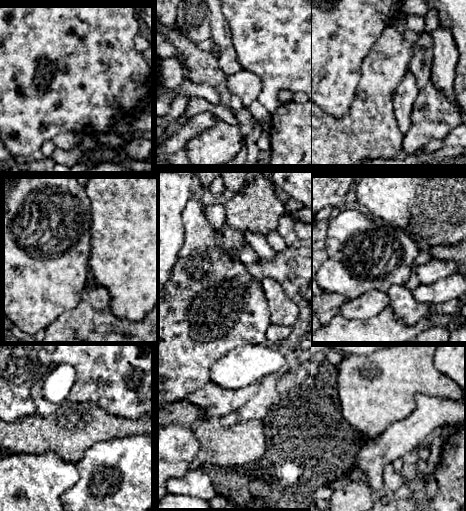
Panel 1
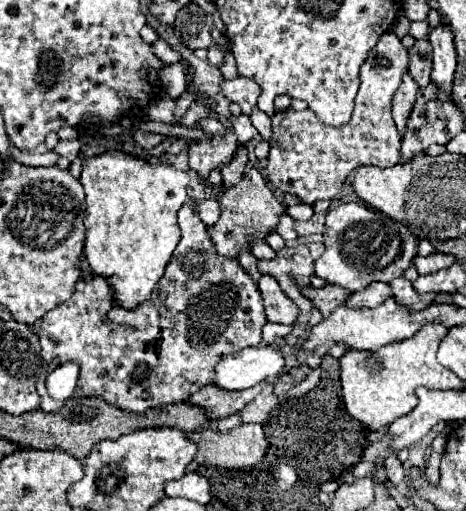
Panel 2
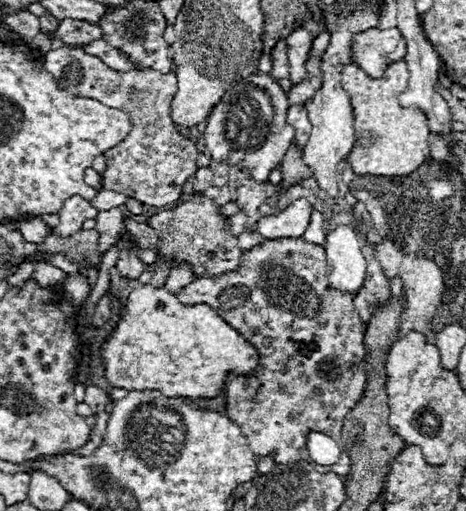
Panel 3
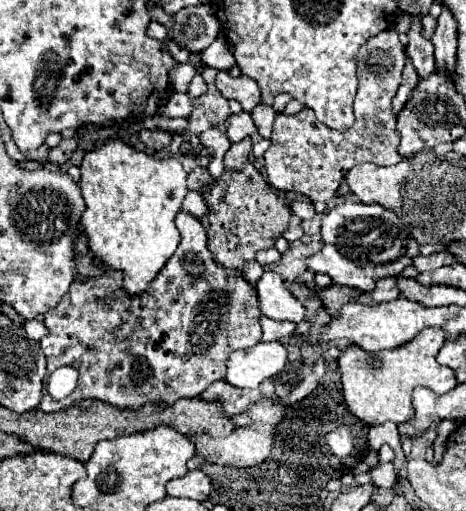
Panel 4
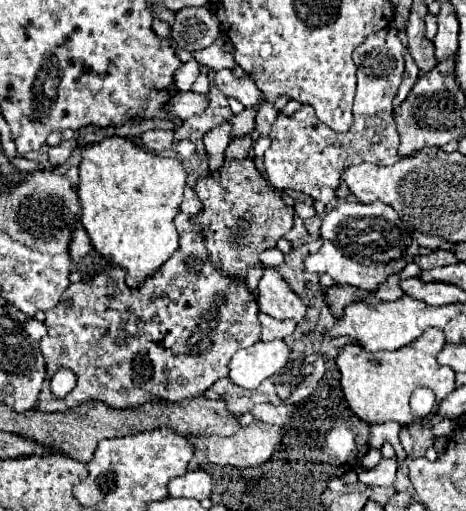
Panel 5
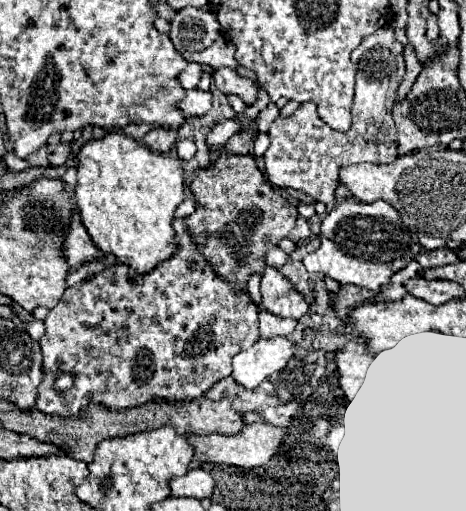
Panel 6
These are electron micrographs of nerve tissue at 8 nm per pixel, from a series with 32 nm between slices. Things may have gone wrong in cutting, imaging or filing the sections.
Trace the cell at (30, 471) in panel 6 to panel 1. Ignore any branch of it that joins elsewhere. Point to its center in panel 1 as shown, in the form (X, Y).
(24, 493)

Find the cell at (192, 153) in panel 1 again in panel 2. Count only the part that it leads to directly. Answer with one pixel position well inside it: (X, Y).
(204, 157)

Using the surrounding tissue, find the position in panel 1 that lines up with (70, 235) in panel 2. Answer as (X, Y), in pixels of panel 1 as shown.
(75, 243)

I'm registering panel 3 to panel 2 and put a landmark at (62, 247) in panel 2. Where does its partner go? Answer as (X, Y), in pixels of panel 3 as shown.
(190, 421)

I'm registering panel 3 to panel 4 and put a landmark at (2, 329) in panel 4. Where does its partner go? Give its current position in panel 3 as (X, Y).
(258, 497)

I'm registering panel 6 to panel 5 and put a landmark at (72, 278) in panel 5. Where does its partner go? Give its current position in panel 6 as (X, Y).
(72, 278)

